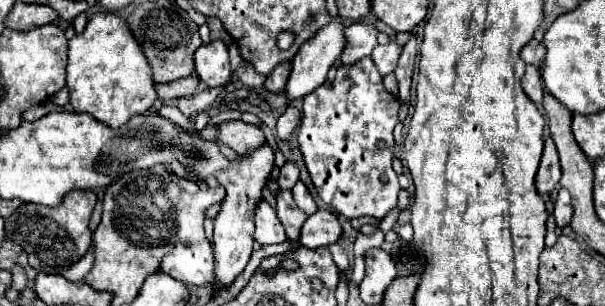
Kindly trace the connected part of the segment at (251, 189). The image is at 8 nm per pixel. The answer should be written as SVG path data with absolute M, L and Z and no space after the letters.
M264 142L254 154L238 156L234 162L230 162L230 168L214 174L216 180L226 188L226 198L214 218L214 276L222 284L232 284L250 260L254 244L254 210L262 198L262 190L268 186L272 170L274 152L272 146Z

